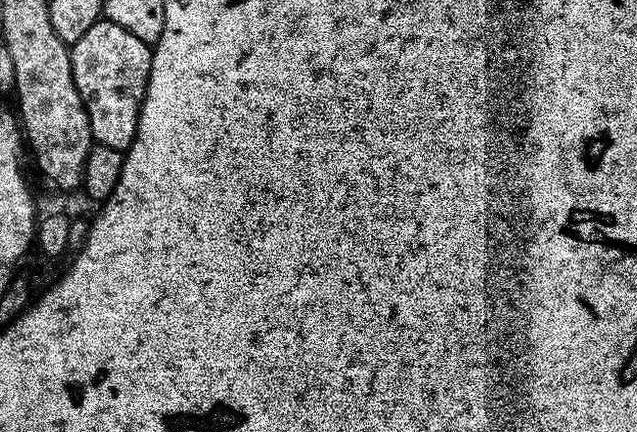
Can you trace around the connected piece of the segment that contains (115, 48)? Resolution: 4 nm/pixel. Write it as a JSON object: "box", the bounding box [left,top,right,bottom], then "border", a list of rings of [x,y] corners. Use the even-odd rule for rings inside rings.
{"box":[70,18,152,152],"border":[[[101,18],[82,34],[82,38],[78,38],[76,44],[71,45],[70,51],[74,86],[78,86],[78,94],[82,94],[93,141],[127,152],[136,141],[138,118],[152,69],[152,48],[142,42],[142,38],[134,38],[130,30],[122,30],[122,26]]]}

